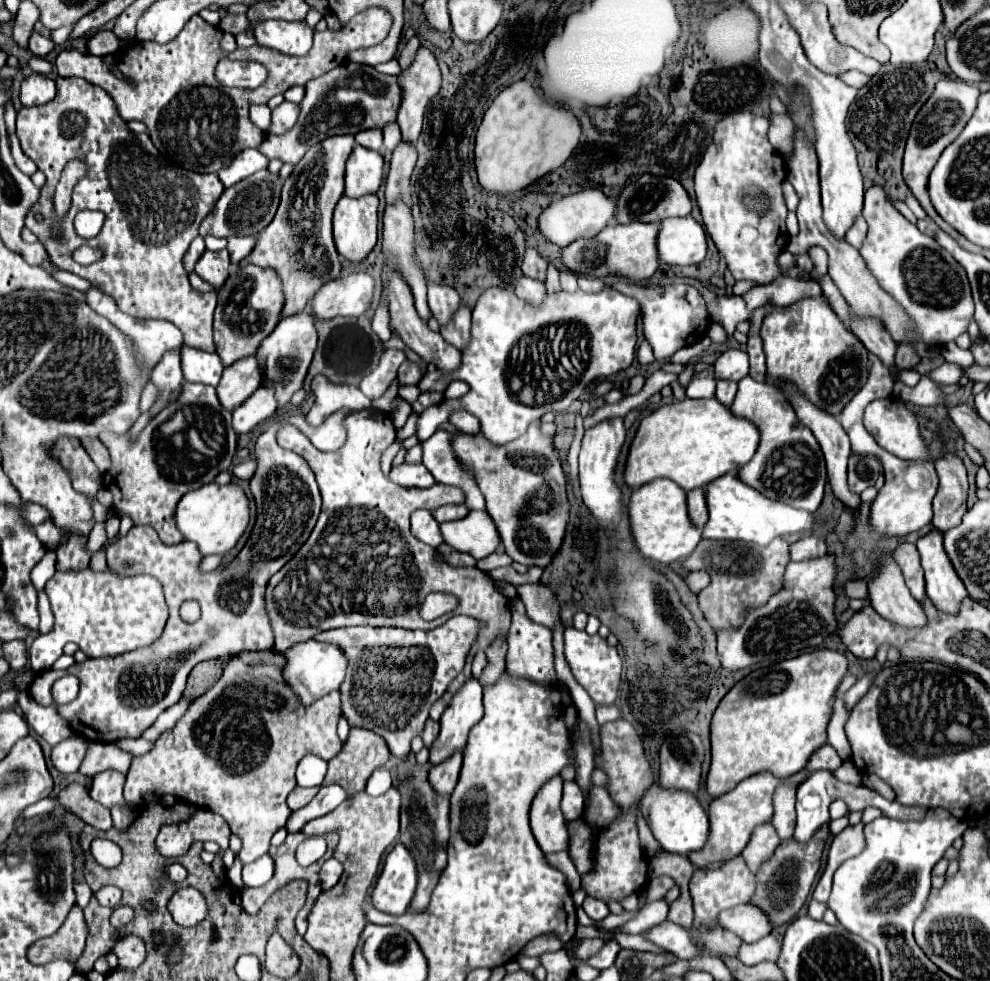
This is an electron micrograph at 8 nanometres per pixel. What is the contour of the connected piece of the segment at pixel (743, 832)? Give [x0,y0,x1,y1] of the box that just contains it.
[688,771,808,869]

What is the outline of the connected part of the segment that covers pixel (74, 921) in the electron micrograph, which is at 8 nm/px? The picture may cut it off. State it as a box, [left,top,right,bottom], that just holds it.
[28,905,88,963]

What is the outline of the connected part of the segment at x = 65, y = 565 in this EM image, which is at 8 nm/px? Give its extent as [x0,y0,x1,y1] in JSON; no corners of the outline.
[56,533,90,571]

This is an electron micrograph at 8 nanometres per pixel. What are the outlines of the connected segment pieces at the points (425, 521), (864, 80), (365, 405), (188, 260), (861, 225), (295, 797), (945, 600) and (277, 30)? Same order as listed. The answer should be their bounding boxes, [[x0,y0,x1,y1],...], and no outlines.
[[412,509,444,547],[840,71,870,87],[306,377,370,425],[184,235,206,273],[846,215,868,249],[288,787,320,809],[916,529,968,613],[254,21,314,55]]

